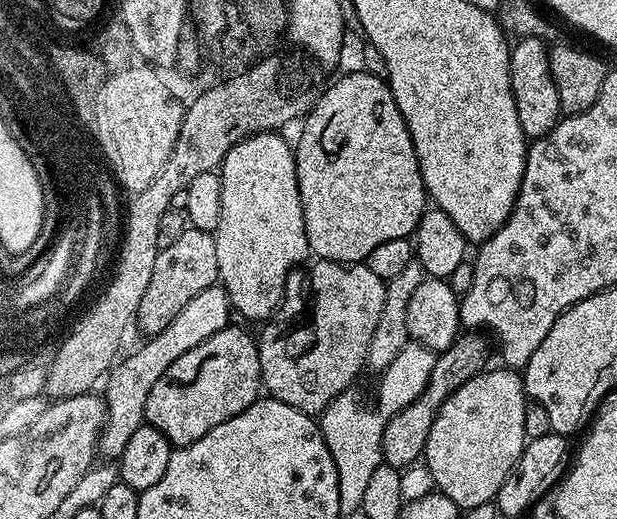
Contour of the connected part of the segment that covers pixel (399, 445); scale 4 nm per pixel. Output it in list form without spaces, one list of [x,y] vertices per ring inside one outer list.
[[[469,329],[457,336],[453,344],[445,351],[437,355],[435,369],[431,369],[427,385],[415,401],[407,404],[402,411],[396,411],[394,415],[388,416],[385,420],[385,428],[382,431],[382,457],[384,462],[398,469],[406,469],[413,462],[420,460],[425,453],[427,445],[427,433],[431,433],[431,425],[437,416],[437,410],[471,377],[475,377],[480,371],[486,370],[485,358],[491,351],[491,343],[484,334]]]

